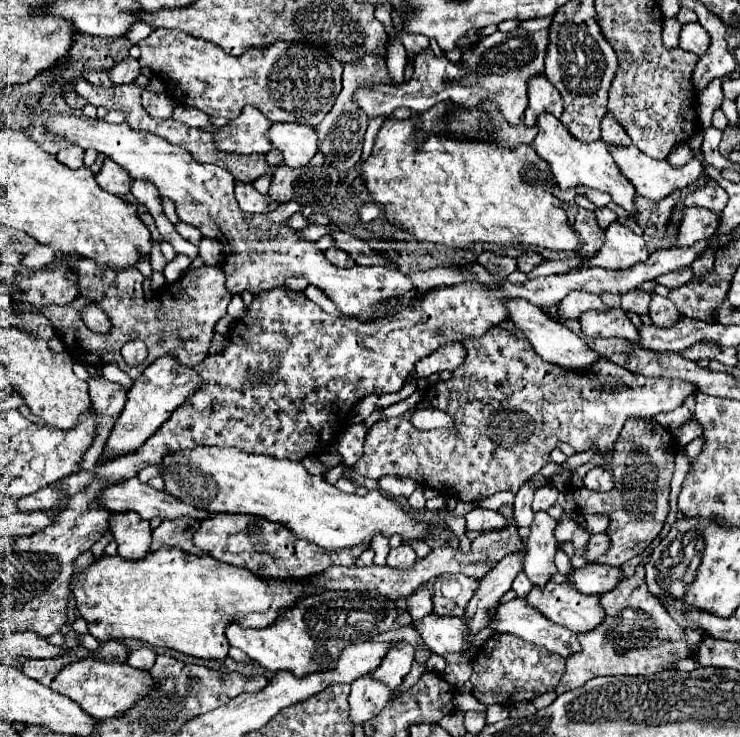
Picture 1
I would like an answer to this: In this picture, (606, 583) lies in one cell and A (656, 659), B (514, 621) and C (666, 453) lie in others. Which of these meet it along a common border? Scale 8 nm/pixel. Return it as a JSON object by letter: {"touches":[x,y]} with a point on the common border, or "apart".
{"A":{"touches":[613,587]},"B":"apart","C":{"touches":[606,564]}}

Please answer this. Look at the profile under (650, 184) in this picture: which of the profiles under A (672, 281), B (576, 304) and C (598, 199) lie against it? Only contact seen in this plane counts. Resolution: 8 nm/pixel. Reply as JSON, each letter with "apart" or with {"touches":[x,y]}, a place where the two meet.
{"A":"apart","B":"apart","C":"apart"}

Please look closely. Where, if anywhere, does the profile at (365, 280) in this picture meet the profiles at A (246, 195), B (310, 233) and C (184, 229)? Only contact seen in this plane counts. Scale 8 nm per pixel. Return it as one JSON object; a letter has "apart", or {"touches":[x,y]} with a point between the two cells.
{"A":{"touches":[248,212]},"B":{"touches":[303,239]},"C":{"touches":[192,225]}}

